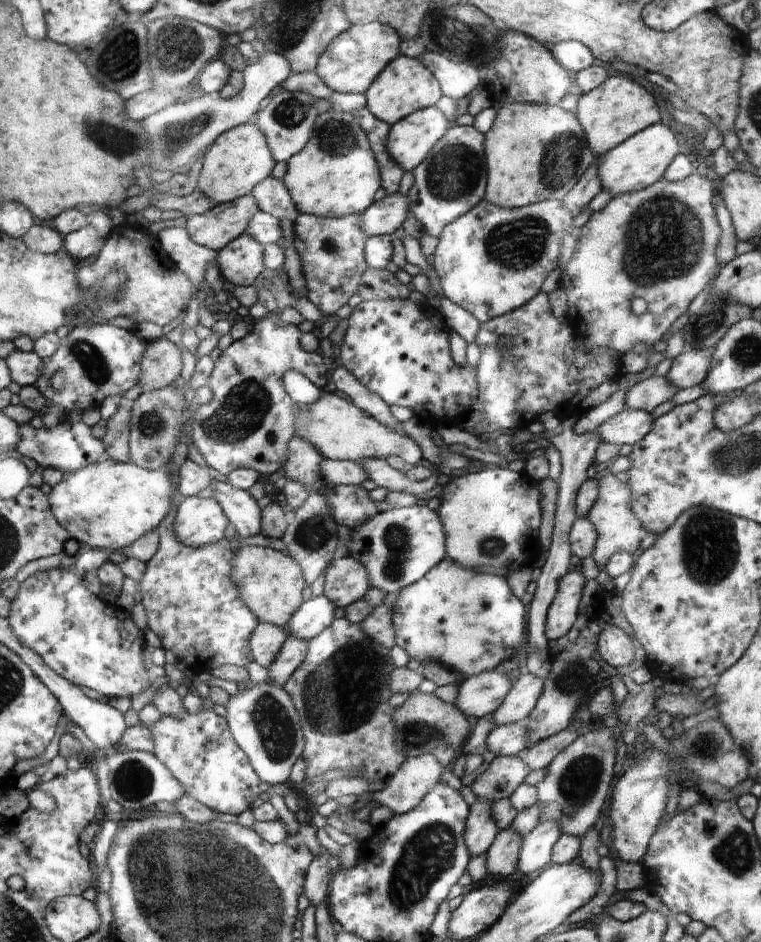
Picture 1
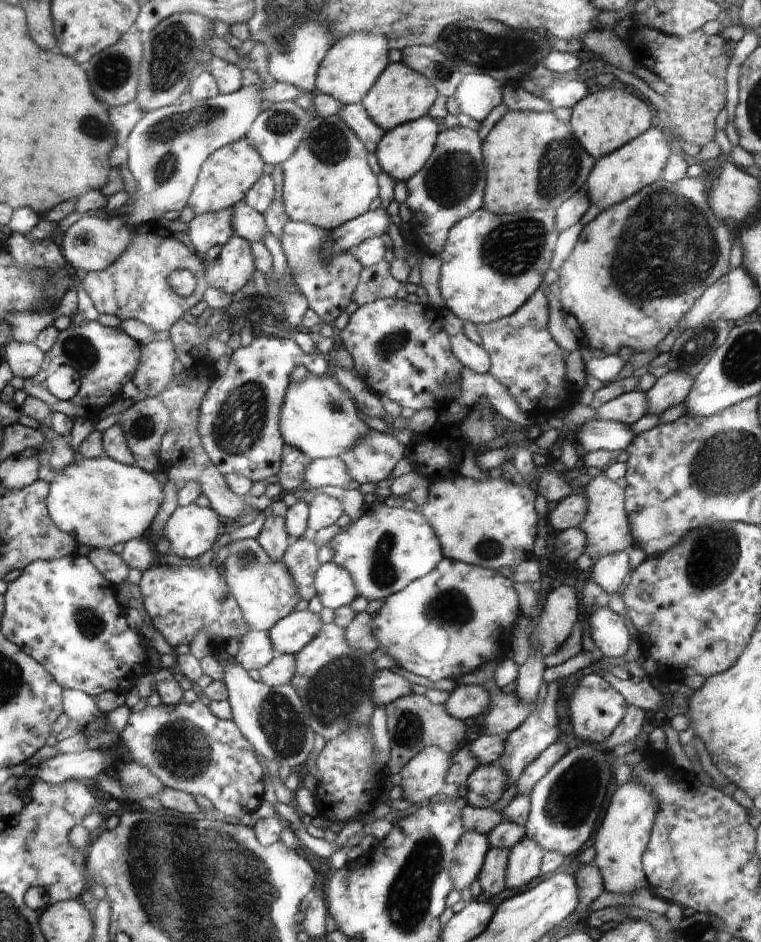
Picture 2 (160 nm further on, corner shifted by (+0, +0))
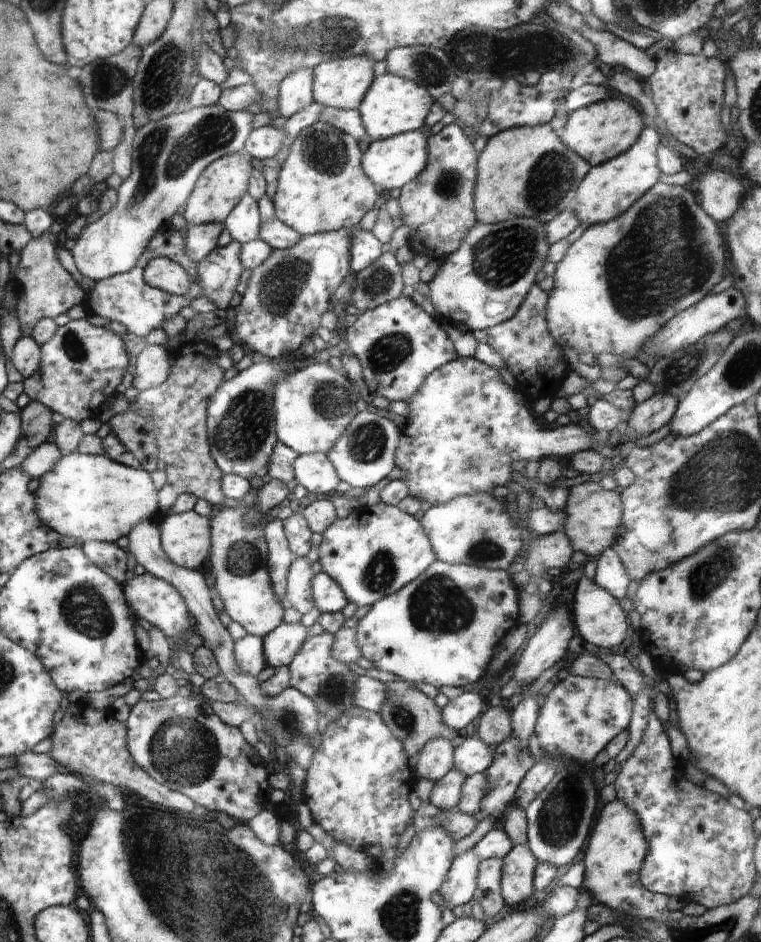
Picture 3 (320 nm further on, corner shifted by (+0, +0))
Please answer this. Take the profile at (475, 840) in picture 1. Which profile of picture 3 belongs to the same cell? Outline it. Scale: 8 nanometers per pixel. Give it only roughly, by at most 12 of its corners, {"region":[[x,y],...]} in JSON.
{"region":[[473,848],[453,858],[441,886],[443,910],[473,902]]}

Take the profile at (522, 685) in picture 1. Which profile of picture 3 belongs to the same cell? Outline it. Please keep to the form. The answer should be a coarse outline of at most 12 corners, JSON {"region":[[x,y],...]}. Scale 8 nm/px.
{"region":[[505,701],[482,712],[475,736],[494,748],[512,734]]}

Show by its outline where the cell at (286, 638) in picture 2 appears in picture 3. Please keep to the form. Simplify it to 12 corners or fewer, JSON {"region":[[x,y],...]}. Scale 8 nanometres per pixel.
{"region":[[283,622],[264,638],[265,662],[288,667],[309,635]]}

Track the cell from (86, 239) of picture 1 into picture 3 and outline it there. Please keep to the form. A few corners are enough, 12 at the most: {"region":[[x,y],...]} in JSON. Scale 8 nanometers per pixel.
{"region":[[253,116],[149,120],[114,208],[75,238],[82,276],[132,270],[204,170],[244,152]]}

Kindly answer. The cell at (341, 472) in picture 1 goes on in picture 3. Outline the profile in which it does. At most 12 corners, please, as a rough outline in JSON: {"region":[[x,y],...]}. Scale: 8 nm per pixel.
{"region":[[324,453],[296,460],[296,481],[329,496],[341,480]]}

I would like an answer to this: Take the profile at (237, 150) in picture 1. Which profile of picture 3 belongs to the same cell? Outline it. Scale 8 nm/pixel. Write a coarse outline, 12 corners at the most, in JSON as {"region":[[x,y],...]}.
{"region":[[246,153],[208,166],[186,201],[188,225],[223,223],[247,193]]}

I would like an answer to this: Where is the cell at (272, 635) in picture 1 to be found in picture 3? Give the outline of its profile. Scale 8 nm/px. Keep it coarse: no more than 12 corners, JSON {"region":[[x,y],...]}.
{"region":[[247,634],[235,642],[240,670],[258,680],[268,666],[264,639]]}

